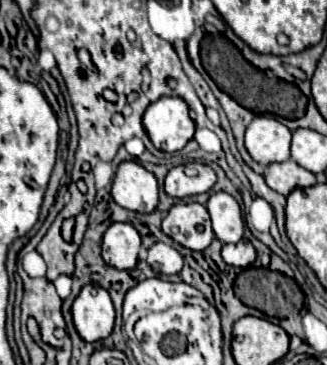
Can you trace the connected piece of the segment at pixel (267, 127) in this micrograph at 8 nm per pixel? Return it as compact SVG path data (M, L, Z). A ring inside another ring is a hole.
M265 115L255 117L249 123L249 129L245 133L245 147L257 163L271 165L275 161L279 163L287 161L291 157L289 145L291 145L291 131L277 119Z

